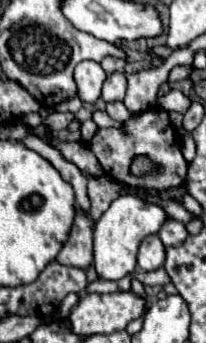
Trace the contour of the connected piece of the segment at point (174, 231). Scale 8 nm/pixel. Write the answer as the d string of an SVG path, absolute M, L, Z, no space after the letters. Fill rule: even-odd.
M169 218L169 222L165 222L165 226L161 226L157 236L161 238L161 242L165 246L179 246L187 238L187 230L185 230L185 226L181 222Z

